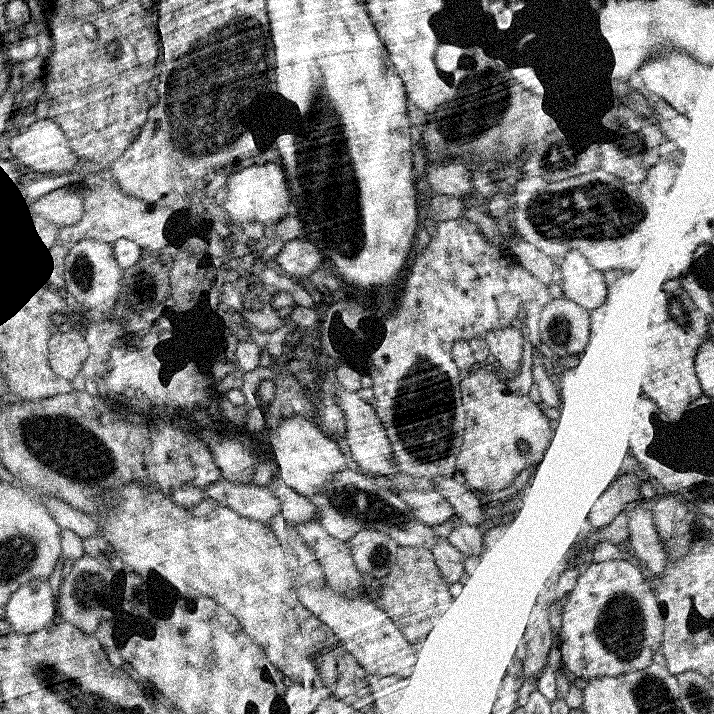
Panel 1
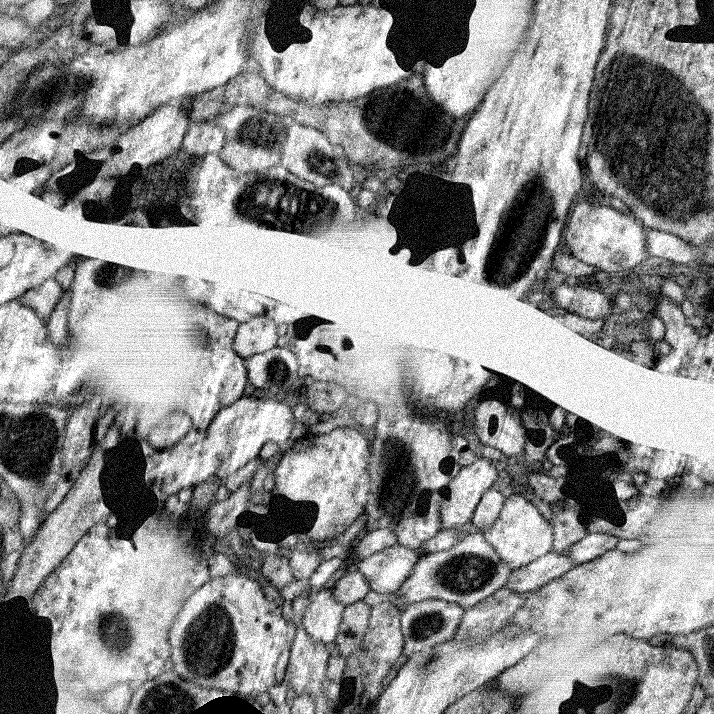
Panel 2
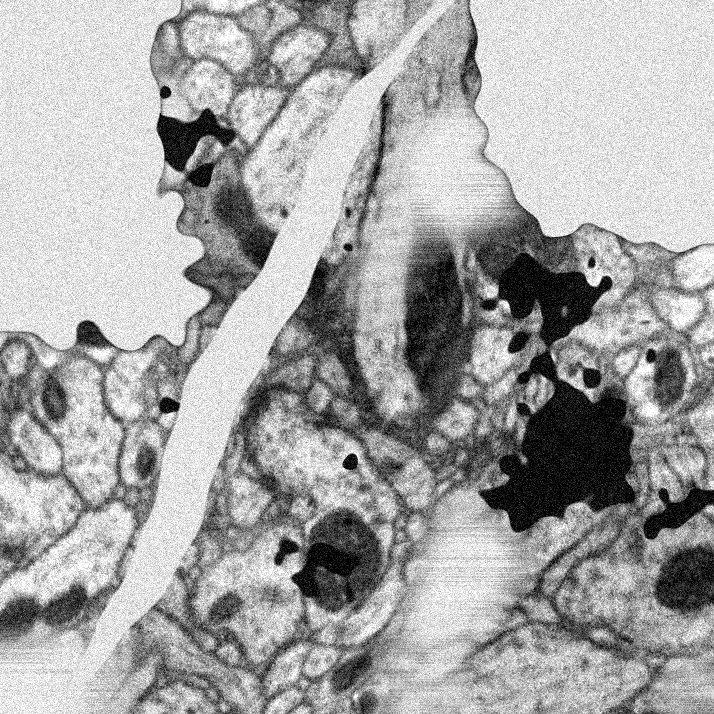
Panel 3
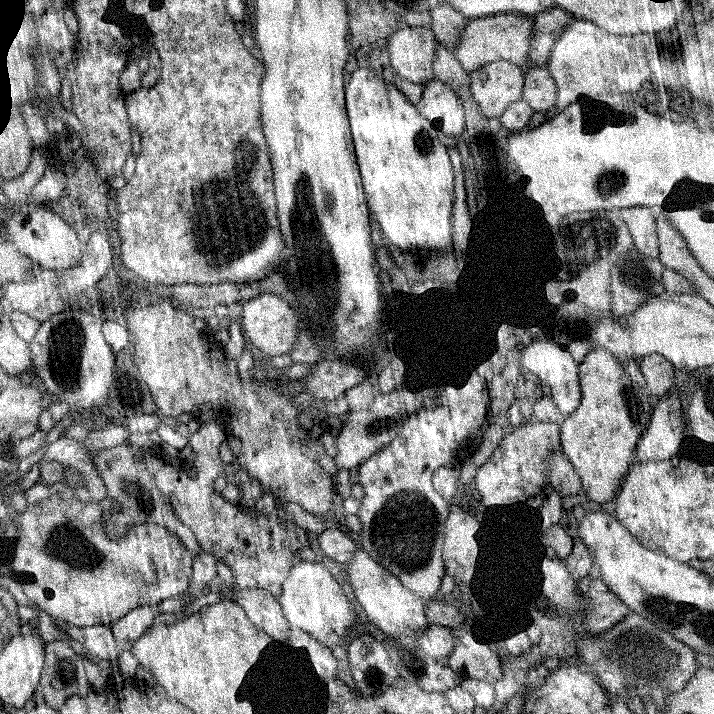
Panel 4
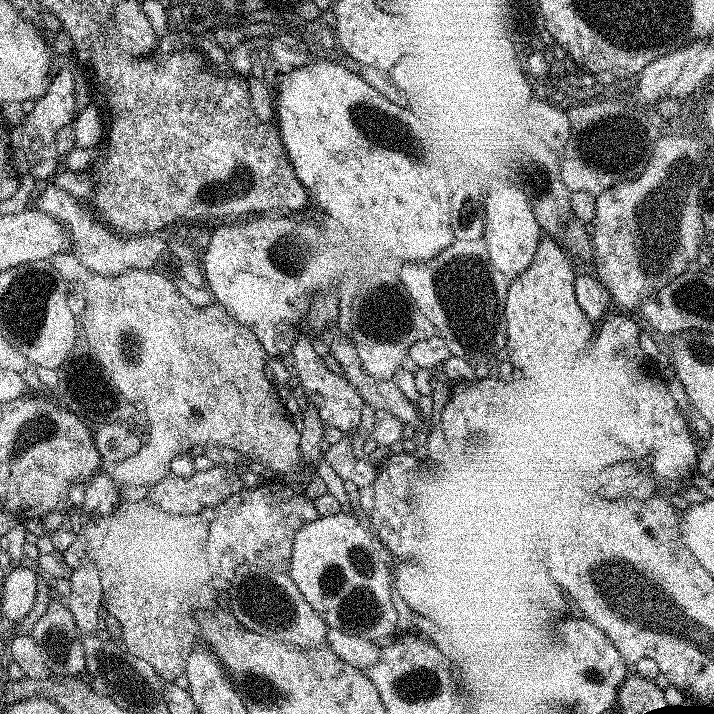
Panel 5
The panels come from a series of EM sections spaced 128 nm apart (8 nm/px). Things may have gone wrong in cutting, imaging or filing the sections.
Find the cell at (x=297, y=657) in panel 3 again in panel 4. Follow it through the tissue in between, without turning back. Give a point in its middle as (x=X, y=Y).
(x=472, y=659)

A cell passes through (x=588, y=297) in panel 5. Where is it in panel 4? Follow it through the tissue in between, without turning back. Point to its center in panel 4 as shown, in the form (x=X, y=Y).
(x=659, y=374)

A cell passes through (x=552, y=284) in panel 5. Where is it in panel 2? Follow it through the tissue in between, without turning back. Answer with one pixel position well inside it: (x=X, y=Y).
(x=210, y=374)

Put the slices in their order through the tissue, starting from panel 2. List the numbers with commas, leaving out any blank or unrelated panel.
2, 1, 3, 4, 5

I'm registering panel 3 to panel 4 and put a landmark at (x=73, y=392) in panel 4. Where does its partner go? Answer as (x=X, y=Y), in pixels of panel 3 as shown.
(x=657, y=412)

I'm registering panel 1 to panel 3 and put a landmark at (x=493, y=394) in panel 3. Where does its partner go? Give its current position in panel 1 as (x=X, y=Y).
(x=275, y=234)

